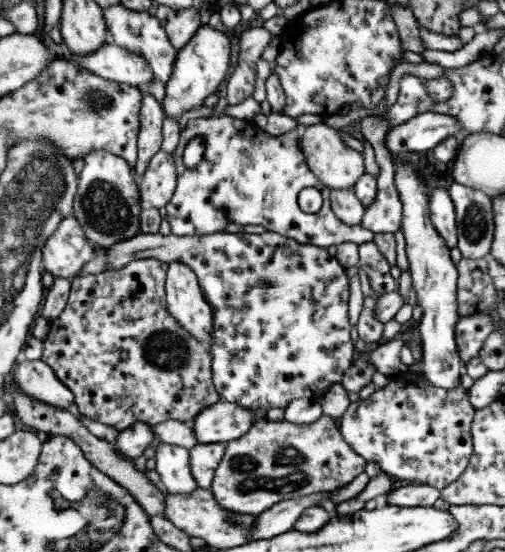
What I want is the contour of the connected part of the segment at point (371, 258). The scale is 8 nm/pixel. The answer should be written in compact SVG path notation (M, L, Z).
M373 242L358 244L358 264L360 270L366 274L370 290L380 295L395 290L396 280L390 277L388 262L378 253Z

